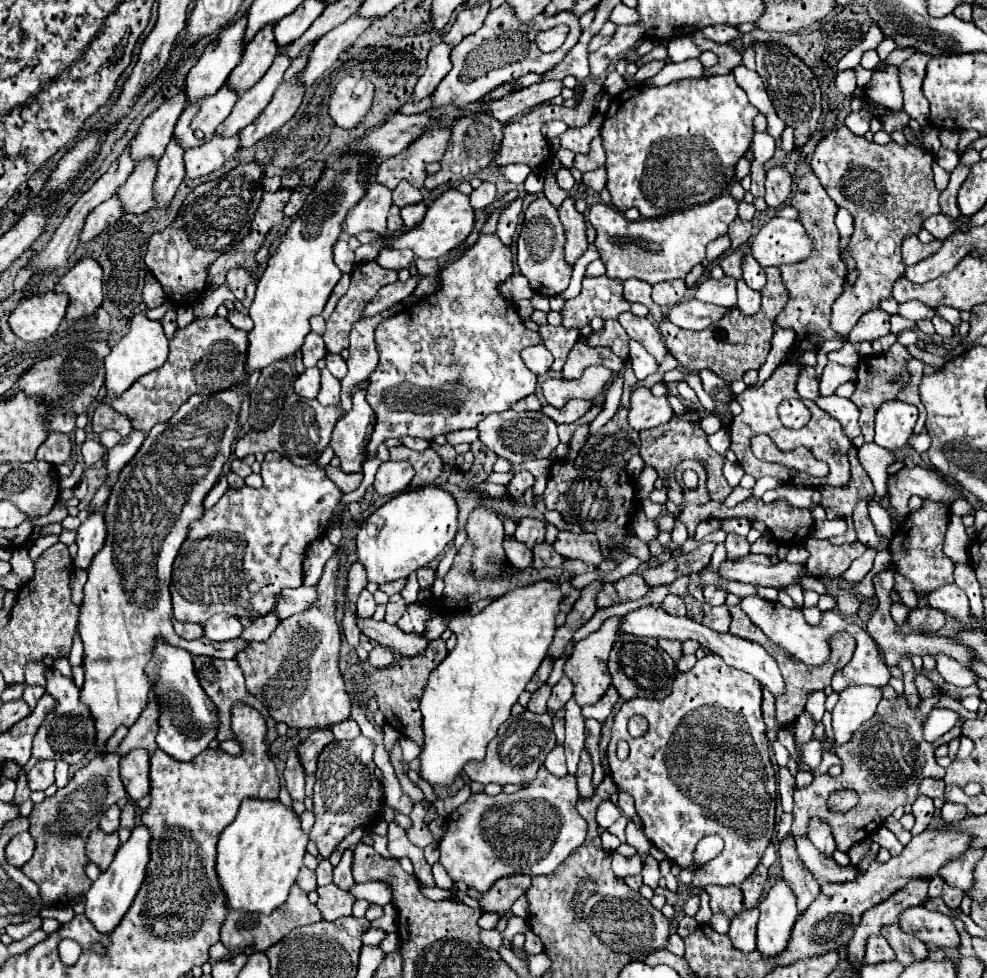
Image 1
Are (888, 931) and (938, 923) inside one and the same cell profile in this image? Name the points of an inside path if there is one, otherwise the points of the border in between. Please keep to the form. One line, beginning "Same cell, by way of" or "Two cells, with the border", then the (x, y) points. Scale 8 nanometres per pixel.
Two cells, with the border (898, 923), (903, 932), (906, 932), (907, 934), (910, 934), (911, 936), (914, 936), (915, 938), (922, 940), (930, 949)

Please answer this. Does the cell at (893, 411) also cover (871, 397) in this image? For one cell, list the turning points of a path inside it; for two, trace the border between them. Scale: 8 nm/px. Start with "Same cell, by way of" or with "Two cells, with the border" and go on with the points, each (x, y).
Two cells, with the border (874, 441), (874, 417), (877, 413), (877, 410), (885, 402), (897, 399)

